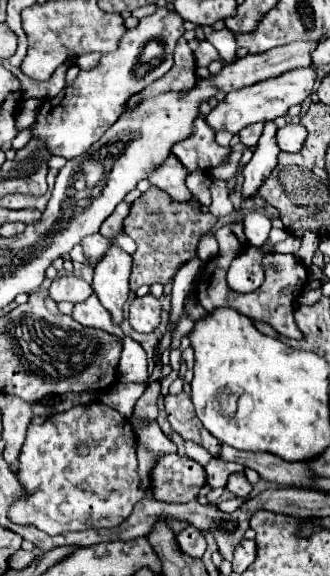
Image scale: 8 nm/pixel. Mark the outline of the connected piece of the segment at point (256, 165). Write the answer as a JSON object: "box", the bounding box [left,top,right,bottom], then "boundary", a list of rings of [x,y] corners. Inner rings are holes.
{"box":[242,122,280,196],"boundary":[[[266,122],[264,132],[254,148],[252,160],[244,166],[244,186],[242,186],[242,196],[252,196],[258,186],[266,180],[266,176],[272,174],[276,168],[276,158],[280,154],[280,148],[276,144],[276,124]]]}

